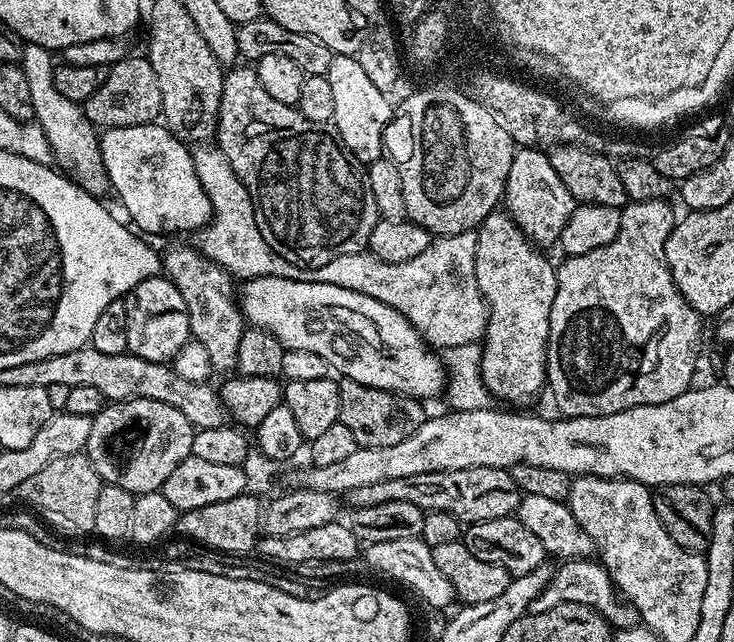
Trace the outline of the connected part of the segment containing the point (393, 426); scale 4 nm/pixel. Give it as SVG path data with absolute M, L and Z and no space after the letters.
M341 379L338 406L339 423L344 424L354 434L354 442L361 448L370 446L394 446L402 438L410 438L426 418L425 405L410 396L398 392L378 390L374 386L362 386L362 382Z

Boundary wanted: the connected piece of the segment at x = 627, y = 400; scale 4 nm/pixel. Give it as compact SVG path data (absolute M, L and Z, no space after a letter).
M634 200L620 209L622 226L618 230L618 238L607 246L598 246L598 250L590 250L590 254L569 256L559 261L556 269L556 293L554 306L550 310L550 334L548 335L548 378L547 387L552 388L552 400L561 417L569 416L605 416L618 410L630 410L634 406L661 404L670 402L670 398L678 398L678 394L687 392L693 387L692 375L696 372L696 359L700 356L700 323L702 317L695 312L682 298L678 286L672 281L670 266L666 262L664 243L670 238L674 215L668 200Z

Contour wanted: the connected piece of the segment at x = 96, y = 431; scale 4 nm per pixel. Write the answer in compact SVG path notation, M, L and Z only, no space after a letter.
M150 398L118 400L105 403L103 410L92 417L90 438L84 452L90 466L94 466L104 484L122 486L122 490L130 490L133 496L137 497L147 492L161 491L166 478L170 478L174 471L174 466L192 455L193 431L191 422L178 410L174 410L174 406L166 406L166 402L150 402Z

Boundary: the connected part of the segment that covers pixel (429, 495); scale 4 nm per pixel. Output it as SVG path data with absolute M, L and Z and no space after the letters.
M474 466L466 470L442 470L430 474L413 474L410 478L390 478L374 486L358 486L350 493L352 508L378 506L378 502L414 502L422 511L454 514L461 525L477 524L494 518L511 516L520 505L521 491L506 468Z

